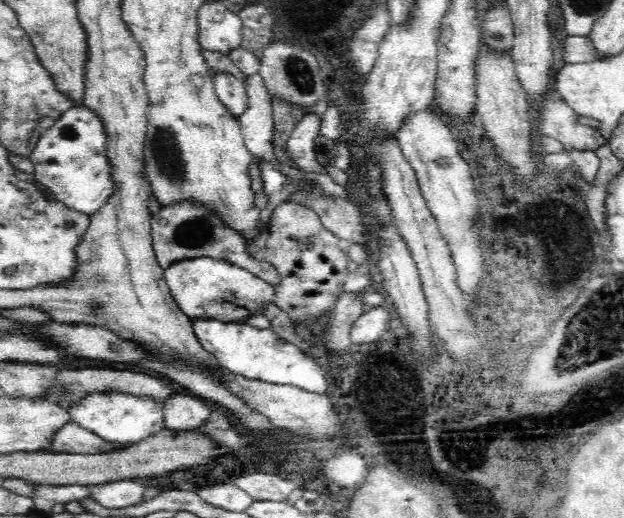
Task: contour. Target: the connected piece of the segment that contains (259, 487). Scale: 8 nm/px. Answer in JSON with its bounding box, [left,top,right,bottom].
[234,473,297,502]

